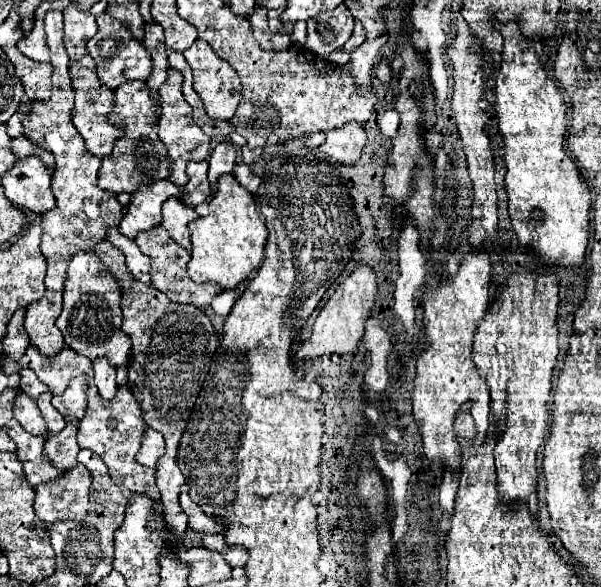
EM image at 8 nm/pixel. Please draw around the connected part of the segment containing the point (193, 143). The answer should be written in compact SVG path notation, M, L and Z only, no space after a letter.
M169 68L167 82L163 84L163 88L159 88L159 92L161 92L161 104L163 104L163 112L161 112L161 118L159 118L159 140L165 144L167 156L169 156L169 164L171 164L169 180L175 186L183 186L187 182L187 174L185 174L187 162L205 160L209 156L209 150L211 150L211 138L193 122L191 106L185 102L183 92L181 92L181 76L179 76L179 72Z

